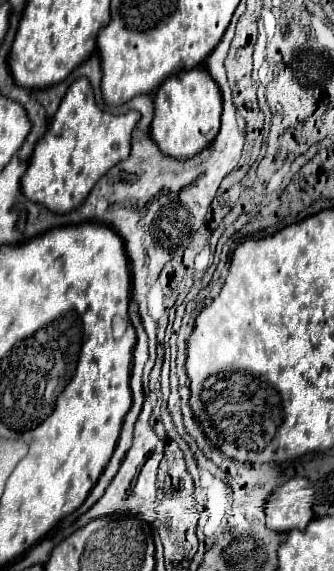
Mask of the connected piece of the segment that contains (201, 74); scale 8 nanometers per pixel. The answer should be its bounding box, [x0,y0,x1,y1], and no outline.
[151,67,221,157]

